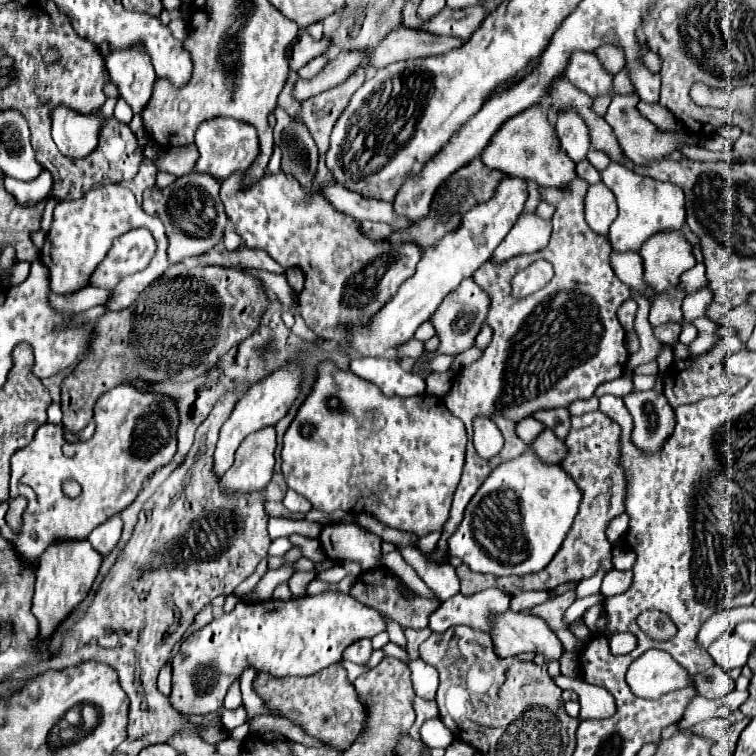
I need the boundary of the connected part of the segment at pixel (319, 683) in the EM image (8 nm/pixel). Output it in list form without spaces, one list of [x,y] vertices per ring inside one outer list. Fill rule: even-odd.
[[[340,664],[328,666],[326,670],[310,678],[276,680],[276,678],[266,678],[264,674],[258,674],[254,680],[254,690],[270,708],[280,710],[288,720],[298,724],[310,736],[338,750],[346,750],[358,738],[358,734],[366,728],[368,710],[360,702],[360,696],[356,694],[352,682],[346,680],[346,672]]]

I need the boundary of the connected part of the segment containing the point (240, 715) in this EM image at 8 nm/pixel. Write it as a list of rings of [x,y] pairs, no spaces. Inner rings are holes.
[[[240,706],[238,710],[230,712],[230,710],[222,710],[222,724],[224,724],[224,730],[226,730],[226,736],[230,738],[230,732],[236,728],[236,726],[242,726],[246,722],[246,712],[244,708]]]

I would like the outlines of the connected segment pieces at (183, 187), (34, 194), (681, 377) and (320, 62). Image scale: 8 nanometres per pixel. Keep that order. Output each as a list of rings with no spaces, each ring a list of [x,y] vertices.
[[[186,174],[176,178],[168,188],[150,188],[144,192],[142,208],[146,214],[158,216],[168,236],[168,260],[180,262],[184,258],[196,258],[212,250],[220,240],[226,226],[226,212],[218,202],[218,182],[214,178],[202,178],[202,174]]]
[[[44,170],[36,180],[30,182],[22,182],[22,180],[14,180],[14,178],[4,178],[4,186],[6,190],[18,200],[22,202],[22,206],[32,206],[38,200],[46,198],[50,194],[53,180],[50,178],[50,172]]]
[[[724,336],[708,352],[704,352],[700,356],[692,356],[692,358],[674,362],[663,378],[663,393],[669,404],[673,408],[677,408],[682,404],[698,402],[698,400],[702,400],[706,396],[718,396],[720,392],[738,392],[742,386],[746,386],[746,378],[730,376],[730,374],[726,374],[722,370],[722,358],[726,354],[738,352],[738,348],[742,348],[742,342],[736,336]]]
[[[316,56],[316,58],[312,58],[306,66],[302,66],[300,70],[298,70],[298,76],[302,76],[302,78],[314,78],[320,70],[322,70],[322,66],[328,62],[328,58],[326,56]]]

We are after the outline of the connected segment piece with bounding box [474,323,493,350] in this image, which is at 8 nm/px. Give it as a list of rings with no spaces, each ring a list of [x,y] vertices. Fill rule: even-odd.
[[[484,323],[480,333],[475,339],[474,346],[484,350],[491,342],[492,334],[493,334],[492,329],[486,323]]]

